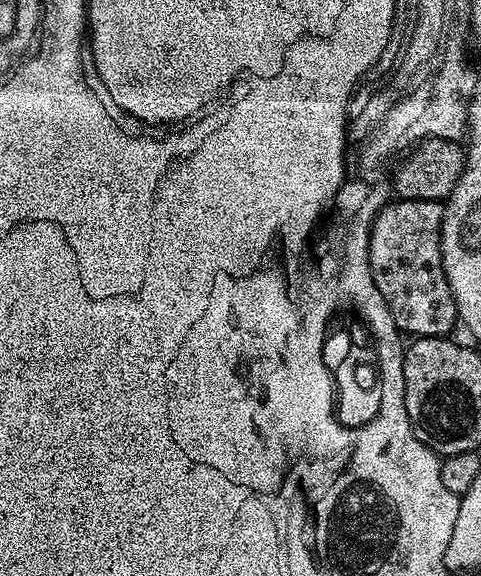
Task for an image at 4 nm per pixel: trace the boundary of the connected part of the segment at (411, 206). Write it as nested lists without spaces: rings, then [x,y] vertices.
[[[397,198],[384,206],[372,222],[368,242],[368,265],[372,269],[374,285],[378,285],[378,293],[382,293],[382,301],[386,301],[396,327],[408,337],[422,339],[448,337],[453,334],[452,326],[457,326],[458,323],[456,302],[450,293],[450,285],[446,281],[440,252],[440,230],[443,220],[443,202]]]

